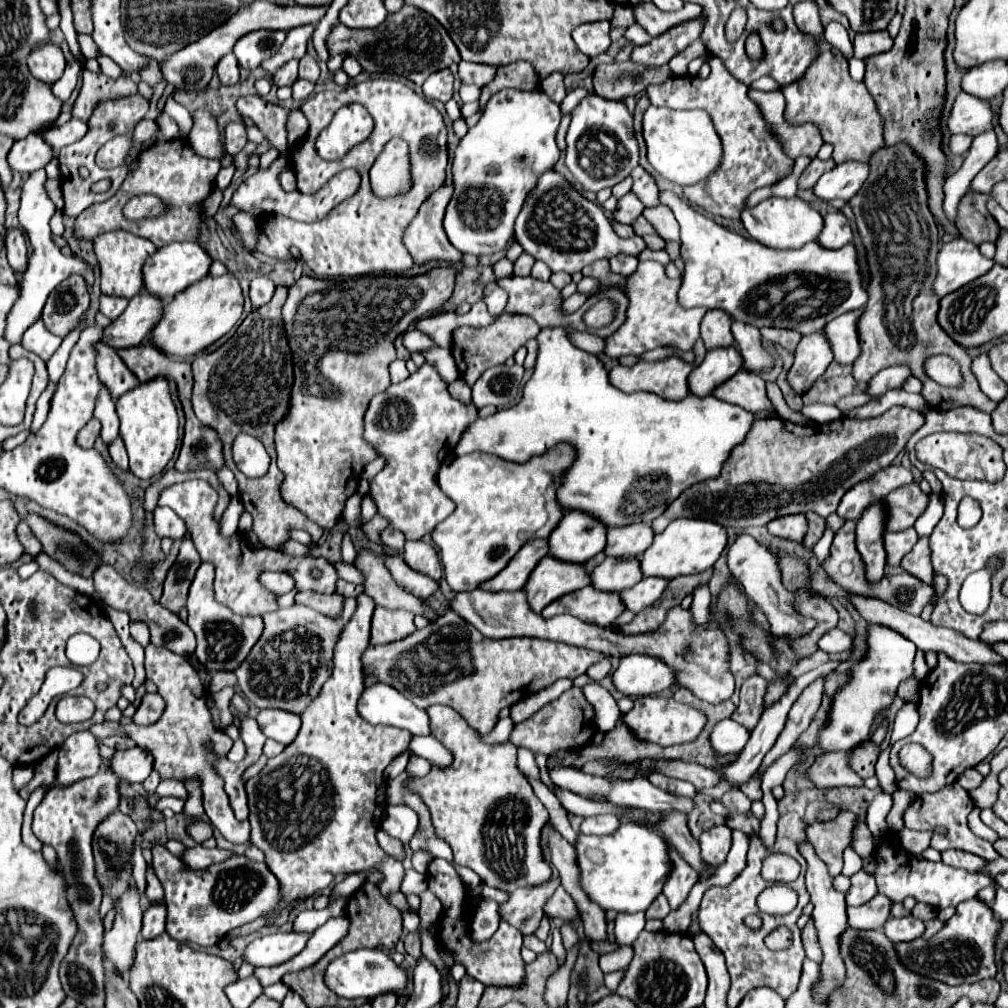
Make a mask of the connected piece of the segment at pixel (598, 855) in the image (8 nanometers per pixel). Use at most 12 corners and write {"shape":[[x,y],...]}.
{"shape":[[623,822],[579,834],[581,886],[603,910],[645,912],[669,876],[665,838]]}

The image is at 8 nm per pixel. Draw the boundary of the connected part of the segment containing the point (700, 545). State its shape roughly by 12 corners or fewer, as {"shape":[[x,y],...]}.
{"shape":[[677,518],[641,554],[643,576],[711,568],[727,546],[715,522]]}

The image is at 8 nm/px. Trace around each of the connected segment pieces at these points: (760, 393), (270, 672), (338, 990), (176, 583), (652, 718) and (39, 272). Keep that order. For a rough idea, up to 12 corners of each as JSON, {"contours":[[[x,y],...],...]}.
{"contours":[[[745,370],[712,395],[749,412],[777,410],[765,380]],[[295,604],[265,630],[235,670],[259,710],[303,714],[333,670],[331,620]],[[383,950],[333,960],[325,984],[341,998],[401,994],[407,972]],[[189,536],[165,578],[169,610],[185,606],[187,590],[201,564]],[[641,696],[623,722],[659,746],[697,738],[707,718],[671,696]],[[45,170],[21,192],[19,226],[31,246],[5,338],[41,316],[49,292],[71,274],[93,280],[93,266],[63,256],[53,242]]]}

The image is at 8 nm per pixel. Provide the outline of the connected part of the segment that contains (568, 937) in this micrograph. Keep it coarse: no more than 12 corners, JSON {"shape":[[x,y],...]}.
{"shape":[[571,924],[561,926],[565,950],[573,948],[579,934]]}

